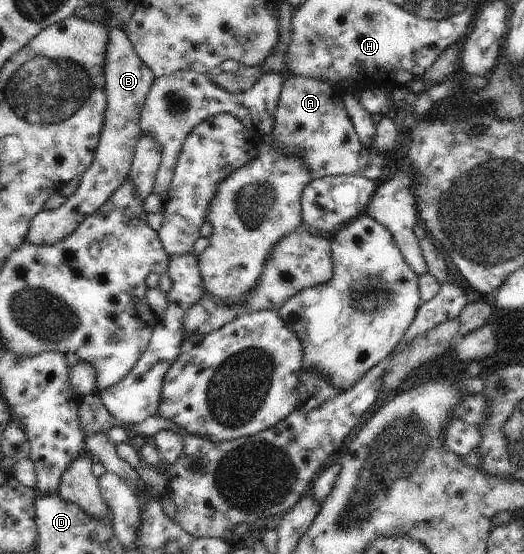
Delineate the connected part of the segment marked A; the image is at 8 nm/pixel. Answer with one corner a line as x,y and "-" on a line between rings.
291,76
284,80
275,112
271,133
275,136
276,150
299,154
310,169
313,180
325,176
364,175
370,153
353,127
347,113
343,91
323,80

